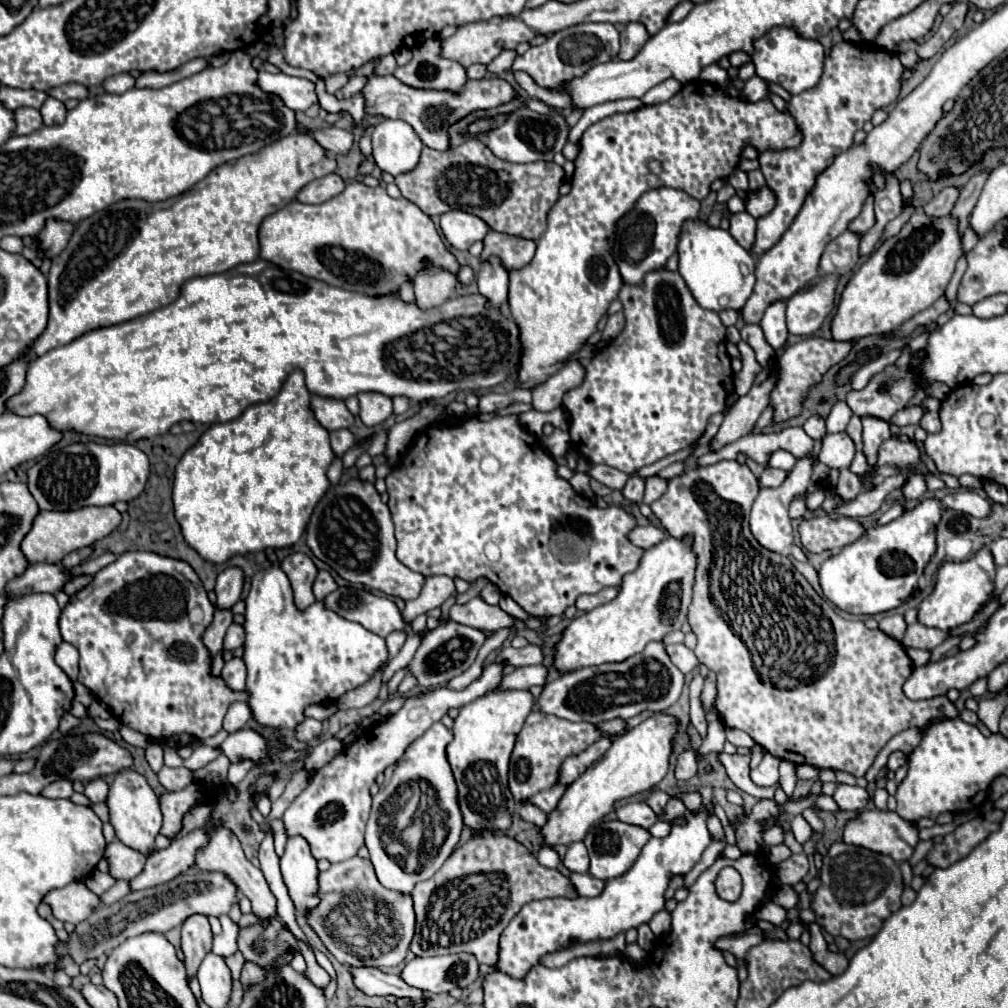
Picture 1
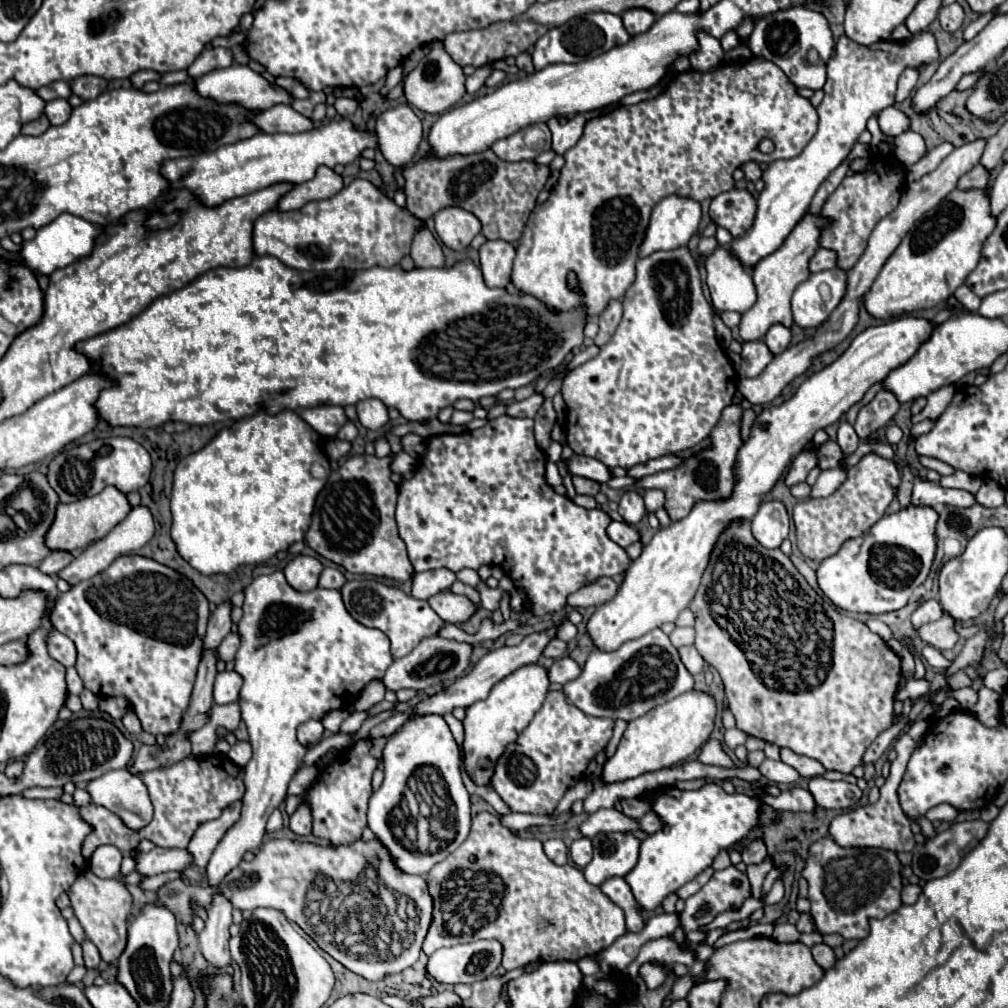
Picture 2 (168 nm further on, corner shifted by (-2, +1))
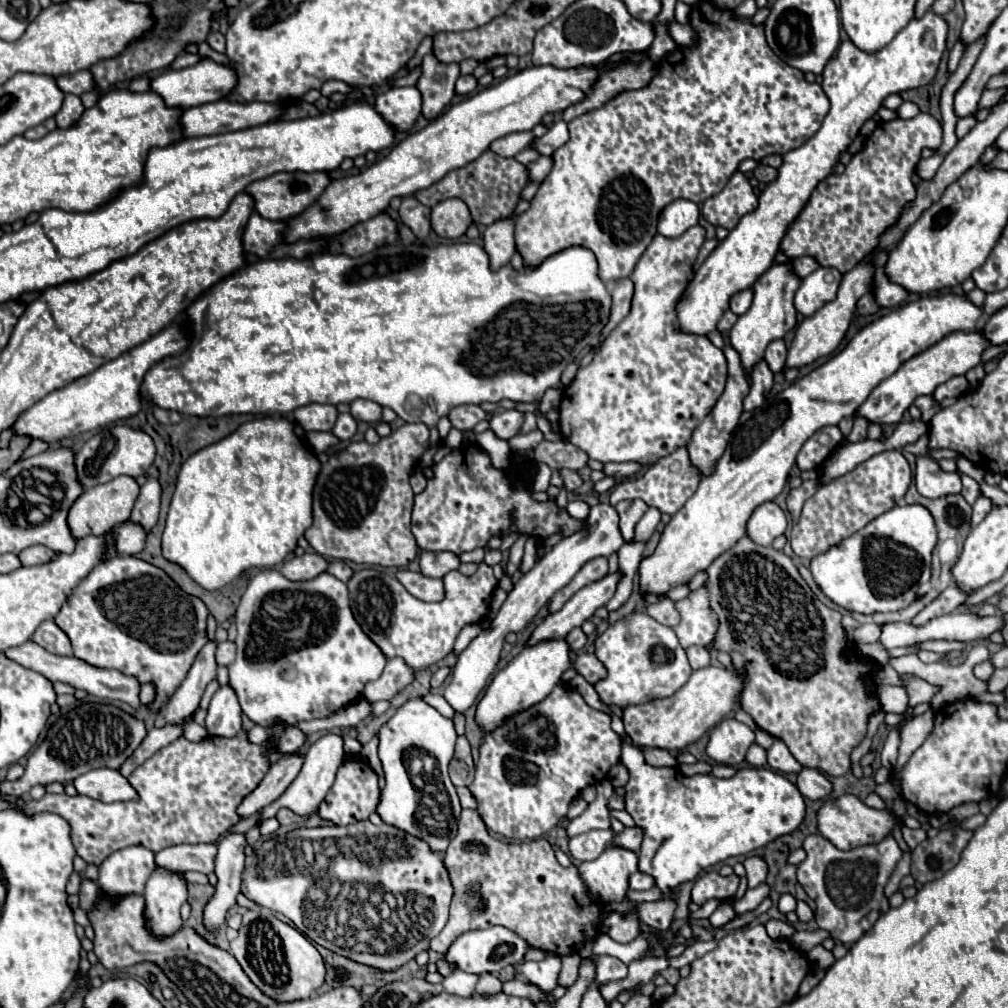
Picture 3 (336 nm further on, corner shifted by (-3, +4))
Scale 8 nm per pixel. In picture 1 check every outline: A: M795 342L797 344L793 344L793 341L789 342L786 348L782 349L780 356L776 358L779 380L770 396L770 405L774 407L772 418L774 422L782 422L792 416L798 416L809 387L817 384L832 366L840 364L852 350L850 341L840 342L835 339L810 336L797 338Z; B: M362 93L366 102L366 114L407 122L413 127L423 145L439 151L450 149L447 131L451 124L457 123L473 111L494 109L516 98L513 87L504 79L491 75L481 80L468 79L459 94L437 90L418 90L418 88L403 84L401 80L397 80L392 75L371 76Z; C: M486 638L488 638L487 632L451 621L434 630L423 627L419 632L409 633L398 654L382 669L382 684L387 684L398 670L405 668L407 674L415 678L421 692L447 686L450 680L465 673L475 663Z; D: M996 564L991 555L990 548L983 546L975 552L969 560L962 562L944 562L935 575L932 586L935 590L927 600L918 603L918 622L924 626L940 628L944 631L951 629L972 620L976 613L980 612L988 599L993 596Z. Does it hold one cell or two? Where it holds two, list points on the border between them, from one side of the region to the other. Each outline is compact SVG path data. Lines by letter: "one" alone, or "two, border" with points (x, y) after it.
A: one
B: one
C: two, border (430, 630), (420, 641), (405, 668)
D: one

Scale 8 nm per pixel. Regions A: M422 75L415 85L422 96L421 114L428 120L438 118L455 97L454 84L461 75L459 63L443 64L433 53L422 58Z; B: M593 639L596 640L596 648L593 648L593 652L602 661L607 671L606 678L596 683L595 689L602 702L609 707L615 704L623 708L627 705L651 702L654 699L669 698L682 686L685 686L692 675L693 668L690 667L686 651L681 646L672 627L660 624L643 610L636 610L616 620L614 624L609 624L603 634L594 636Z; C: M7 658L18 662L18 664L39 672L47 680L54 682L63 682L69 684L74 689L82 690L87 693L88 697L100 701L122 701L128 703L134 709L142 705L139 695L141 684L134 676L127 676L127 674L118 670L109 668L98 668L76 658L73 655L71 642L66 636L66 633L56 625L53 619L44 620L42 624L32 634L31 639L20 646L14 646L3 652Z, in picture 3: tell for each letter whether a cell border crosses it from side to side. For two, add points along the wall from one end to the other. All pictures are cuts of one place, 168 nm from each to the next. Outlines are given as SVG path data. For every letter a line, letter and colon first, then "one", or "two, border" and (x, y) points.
A: one
B: one
C: two, border (31, 638), (35, 643), (55, 654), (72, 655)

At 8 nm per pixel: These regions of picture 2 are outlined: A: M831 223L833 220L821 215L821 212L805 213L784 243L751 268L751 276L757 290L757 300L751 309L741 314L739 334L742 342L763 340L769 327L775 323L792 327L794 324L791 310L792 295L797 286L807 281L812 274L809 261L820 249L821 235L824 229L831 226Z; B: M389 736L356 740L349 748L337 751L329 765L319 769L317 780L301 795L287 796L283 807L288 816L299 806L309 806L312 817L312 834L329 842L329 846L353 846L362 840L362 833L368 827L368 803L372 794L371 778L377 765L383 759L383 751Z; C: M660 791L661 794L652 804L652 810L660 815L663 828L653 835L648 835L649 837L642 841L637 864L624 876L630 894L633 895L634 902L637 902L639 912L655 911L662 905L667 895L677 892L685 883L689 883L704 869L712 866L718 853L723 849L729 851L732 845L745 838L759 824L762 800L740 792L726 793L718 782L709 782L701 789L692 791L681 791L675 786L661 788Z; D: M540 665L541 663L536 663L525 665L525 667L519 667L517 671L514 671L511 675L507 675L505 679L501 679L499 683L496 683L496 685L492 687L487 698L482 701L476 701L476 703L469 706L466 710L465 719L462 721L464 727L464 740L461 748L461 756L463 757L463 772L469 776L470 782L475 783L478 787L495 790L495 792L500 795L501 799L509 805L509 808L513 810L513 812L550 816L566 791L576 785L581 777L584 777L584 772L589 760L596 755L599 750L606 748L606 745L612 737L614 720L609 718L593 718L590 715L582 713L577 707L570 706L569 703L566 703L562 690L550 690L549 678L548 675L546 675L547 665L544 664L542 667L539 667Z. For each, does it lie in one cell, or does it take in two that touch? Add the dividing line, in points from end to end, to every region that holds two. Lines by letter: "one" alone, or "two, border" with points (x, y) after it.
A: one
B: one
C: one
D: two, border (550, 690), (518, 737), (504, 749), (496, 761), (491, 779), (494, 789)

